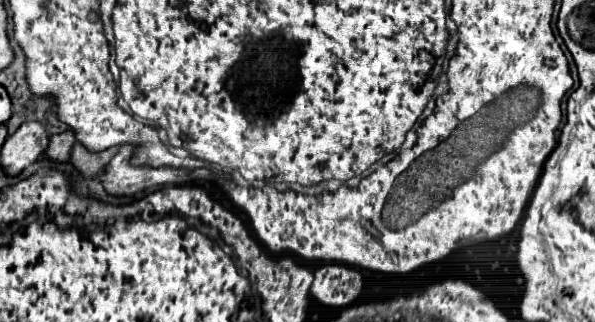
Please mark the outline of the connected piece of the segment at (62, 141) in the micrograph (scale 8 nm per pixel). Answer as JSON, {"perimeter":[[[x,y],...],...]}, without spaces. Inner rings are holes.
{"perimeter":[[[64,131],[60,135],[52,135],[50,143],[44,151],[44,155],[52,161],[52,163],[66,163],[70,157],[70,149],[74,145],[74,137],[70,135],[70,131]]]}

